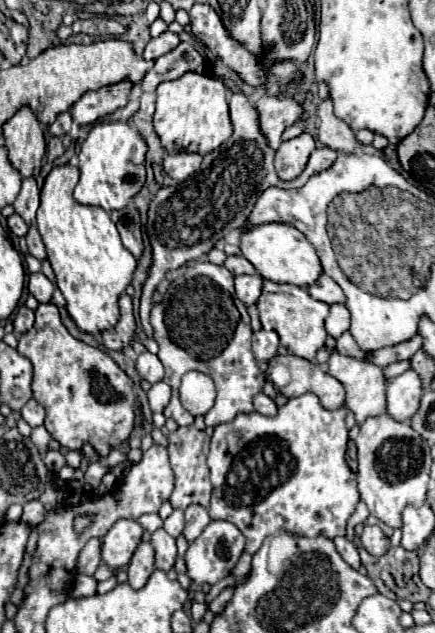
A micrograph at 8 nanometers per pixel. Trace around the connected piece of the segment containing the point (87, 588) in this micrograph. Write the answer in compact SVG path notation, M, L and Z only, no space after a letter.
M76 577L70 585L72 597L90 597L96 593L96 581L92 577Z

